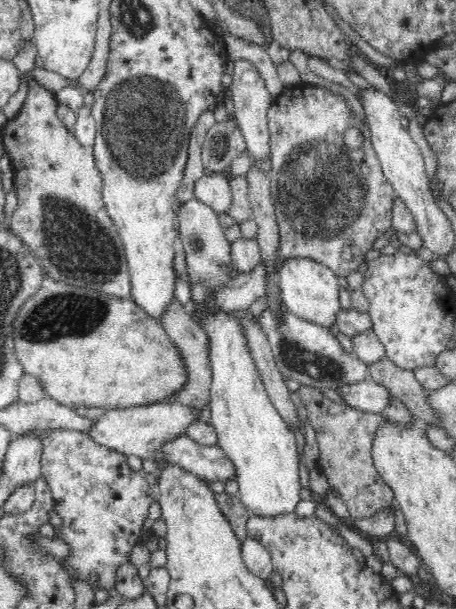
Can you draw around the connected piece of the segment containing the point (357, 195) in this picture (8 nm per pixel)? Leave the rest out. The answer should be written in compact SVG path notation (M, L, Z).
M309 86L309 88L294 88L286 87L284 92L272 101L271 106L268 108L268 129L269 146L270 146L270 160L271 160L271 178L270 178L270 191L272 196L272 203L275 209L275 223L277 225L277 248L276 248L276 260L272 261L272 264L267 266L265 261L261 260L256 267L249 272L238 272L229 283L223 287L218 294L217 304L222 305L223 308L231 309L232 311L247 310L249 306L255 302L260 296L264 296L267 290L267 280L274 274L280 267L283 267L288 259L311 259L317 263L323 263L328 266L337 276L347 276L351 272L364 268L365 255L371 248L378 246L382 243L382 235L392 228L391 212L393 212L393 200L395 200L395 191L392 184L385 180L383 167L380 166L380 160L370 150L370 145L366 139L363 146L359 148L347 147L347 140L343 139L343 136L347 136L347 128L360 127L362 128L361 121L353 113L351 114L351 108L347 106L345 100L329 92L325 88L319 88L315 86Z

